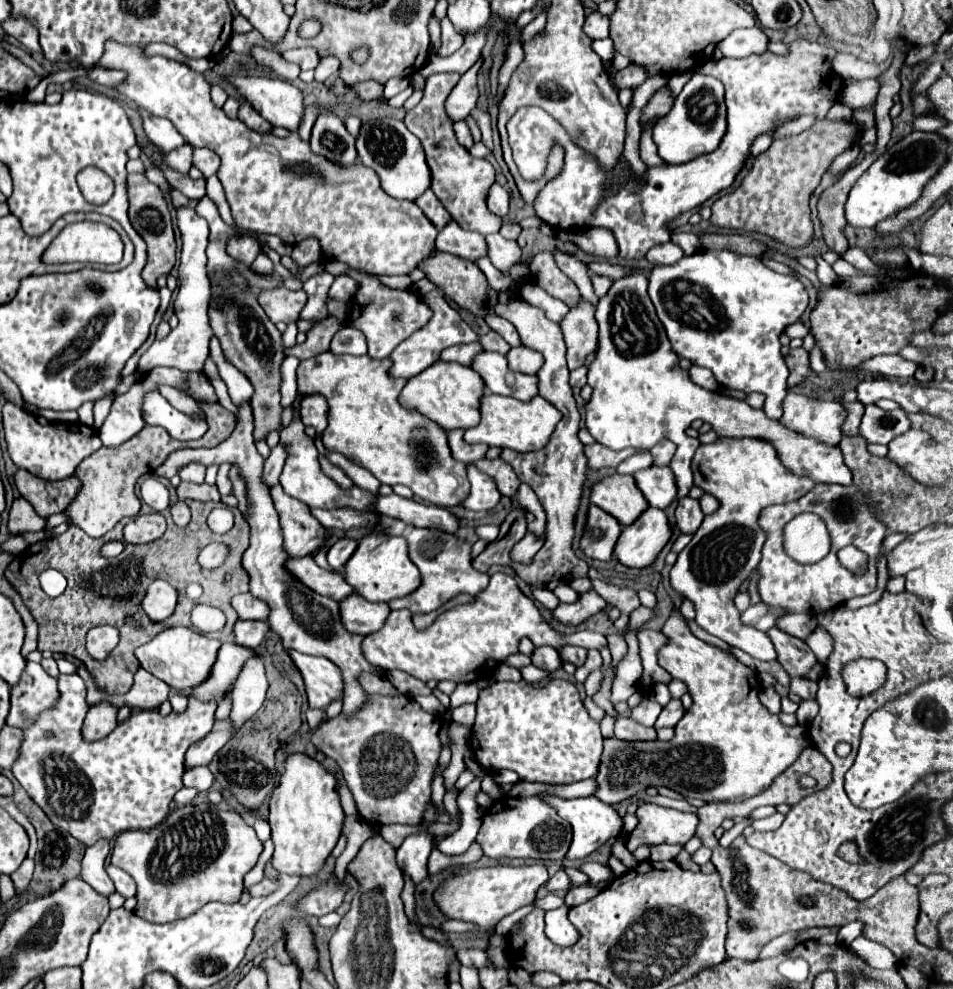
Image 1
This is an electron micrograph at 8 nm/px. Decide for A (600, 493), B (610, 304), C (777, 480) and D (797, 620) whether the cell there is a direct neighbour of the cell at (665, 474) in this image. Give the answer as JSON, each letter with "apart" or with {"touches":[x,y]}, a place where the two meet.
{"A":{"touches":[640,490]},"B":{"touches":[674,481]},"C":"apart","D":"apart"}

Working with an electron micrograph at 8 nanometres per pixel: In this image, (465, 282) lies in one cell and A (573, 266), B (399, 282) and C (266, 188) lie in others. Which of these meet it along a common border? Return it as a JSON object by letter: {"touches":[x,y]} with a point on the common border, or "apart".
{"A":"apart","B":"apart","C":{"touches":[425,258]}}

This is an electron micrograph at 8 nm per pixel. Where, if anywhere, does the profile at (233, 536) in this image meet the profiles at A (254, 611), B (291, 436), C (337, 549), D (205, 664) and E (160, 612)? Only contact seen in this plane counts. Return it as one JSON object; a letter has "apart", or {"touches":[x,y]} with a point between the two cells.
{"A":{"touches":[231,603]},"B":"apart","C":"apart","D":{"touches":[153,638]},"E":{"touches":[144,594]}}

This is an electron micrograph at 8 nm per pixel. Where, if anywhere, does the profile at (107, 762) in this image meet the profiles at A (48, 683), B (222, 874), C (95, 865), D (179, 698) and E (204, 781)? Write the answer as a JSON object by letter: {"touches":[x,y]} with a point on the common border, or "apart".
{"A":{"touches":[48,706]},"B":{"touches":[141,829]},"C":{"touches":[99,839]},"D":{"touches":[185,707]},"E":{"touches":[182,776]}}

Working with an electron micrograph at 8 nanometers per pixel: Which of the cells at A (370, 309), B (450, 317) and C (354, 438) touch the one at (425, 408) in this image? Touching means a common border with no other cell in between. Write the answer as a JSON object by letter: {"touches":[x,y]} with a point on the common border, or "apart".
{"A":"apart","B":{"touches":[423,370]},"C":{"touches":[416,412]}}

